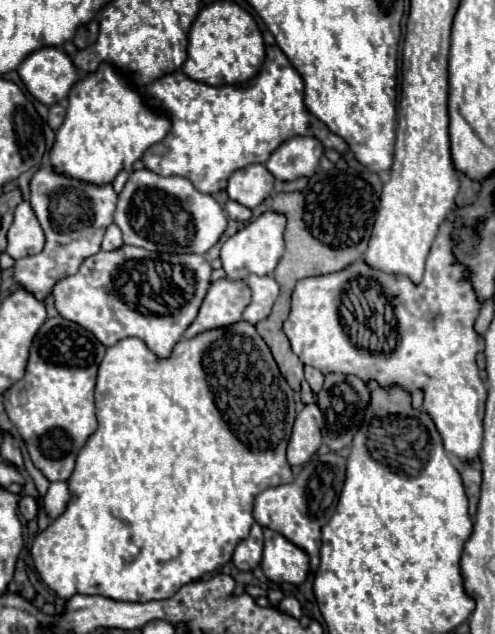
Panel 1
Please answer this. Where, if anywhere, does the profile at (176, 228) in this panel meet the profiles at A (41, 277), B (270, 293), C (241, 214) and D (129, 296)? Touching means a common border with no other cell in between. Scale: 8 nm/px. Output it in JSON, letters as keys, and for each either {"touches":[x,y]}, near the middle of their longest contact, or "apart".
{"A":{"touches":[116,203]},"B":"apart","C":{"touches":[224,211]},"D":{"touches":[164,251]}}

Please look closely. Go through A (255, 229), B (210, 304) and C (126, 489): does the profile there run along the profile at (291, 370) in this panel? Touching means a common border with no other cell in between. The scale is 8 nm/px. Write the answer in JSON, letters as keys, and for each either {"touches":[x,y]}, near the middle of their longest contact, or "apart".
{"A":{"touches":[282,235]},"B":"apart","C":{"touches":[275,360]}}

